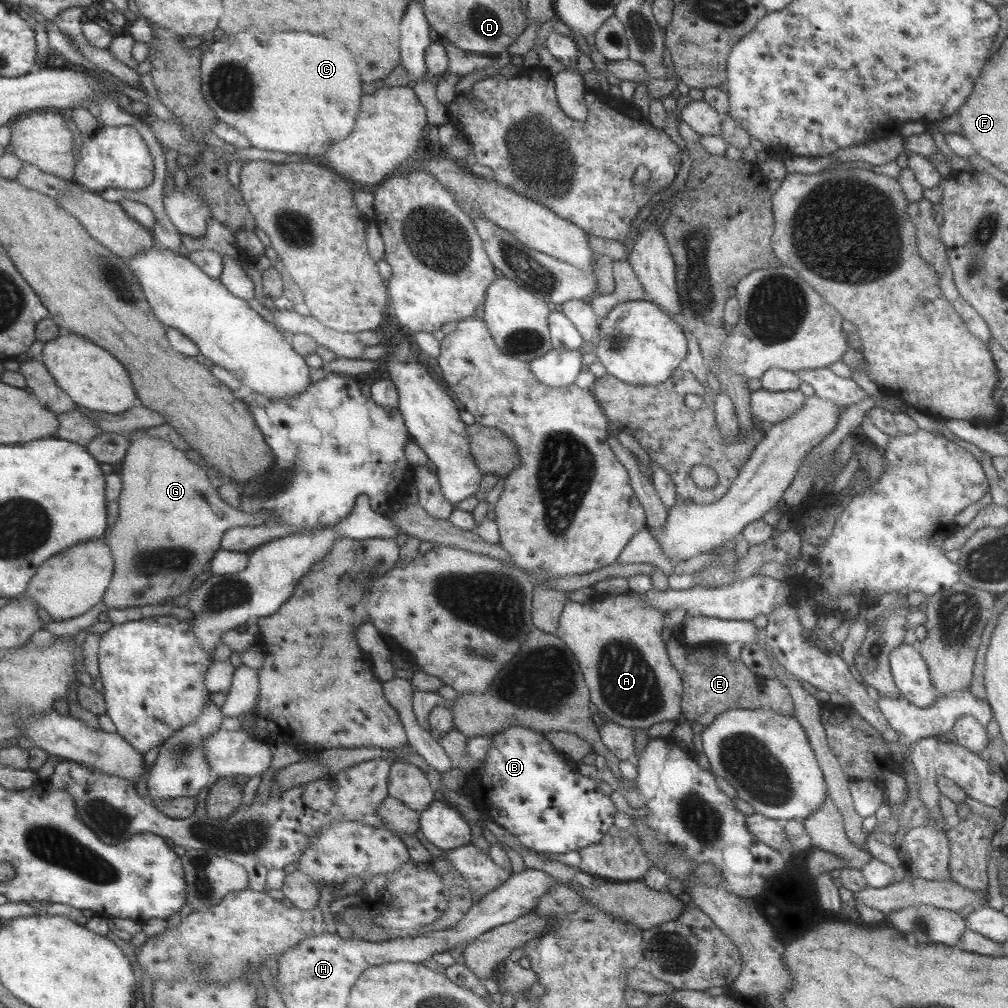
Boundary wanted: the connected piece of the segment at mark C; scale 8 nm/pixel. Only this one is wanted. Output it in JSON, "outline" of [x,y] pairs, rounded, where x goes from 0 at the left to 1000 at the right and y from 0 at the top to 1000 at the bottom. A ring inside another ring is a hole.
{"outline":[[[245,32],[221,36],[219,42],[211,42],[198,58],[199,93],[216,119],[242,133],[253,147],[317,155],[328,143],[344,137],[351,126],[360,93],[356,69],[338,42],[305,32],[283,32],[281,36],[283,40],[277,46],[259,46]]]}

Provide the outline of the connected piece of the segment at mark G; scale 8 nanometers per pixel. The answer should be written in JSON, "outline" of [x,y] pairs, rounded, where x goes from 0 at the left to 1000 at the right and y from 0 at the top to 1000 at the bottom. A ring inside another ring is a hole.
{"outline":[[[140,427],[131,428],[131,436],[127,439],[127,443],[120,456],[120,470],[119,475],[121,478],[120,490],[117,492],[115,499],[117,500],[116,515],[113,519],[106,523],[106,527],[101,533],[111,550],[112,565],[110,577],[105,583],[104,589],[102,590],[101,596],[105,601],[109,602],[129,602],[149,599],[159,599],[160,595],[166,593],[166,591],[176,592],[180,587],[184,587],[190,583],[193,578],[201,572],[204,568],[202,562],[204,558],[208,556],[211,549],[218,545],[219,531],[228,524],[231,523],[250,523],[255,521],[261,521],[265,519],[273,519],[273,511],[271,509],[265,509],[265,507],[256,507],[253,510],[241,509],[239,506],[235,506],[232,503],[225,501],[215,490],[214,484],[207,478],[204,465],[197,463],[195,459],[189,458],[184,451],[184,447],[174,444],[167,437],[148,433]]]}

